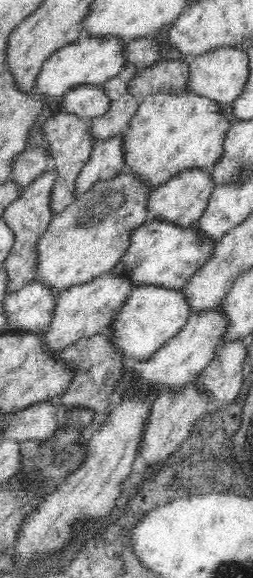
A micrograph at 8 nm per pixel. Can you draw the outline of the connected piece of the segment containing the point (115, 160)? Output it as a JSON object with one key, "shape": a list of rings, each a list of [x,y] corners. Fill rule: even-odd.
{"shape":[[[123,132],[93,144],[90,160],[76,179],[77,198],[95,183],[114,178],[125,169],[125,149],[122,147]]]}

